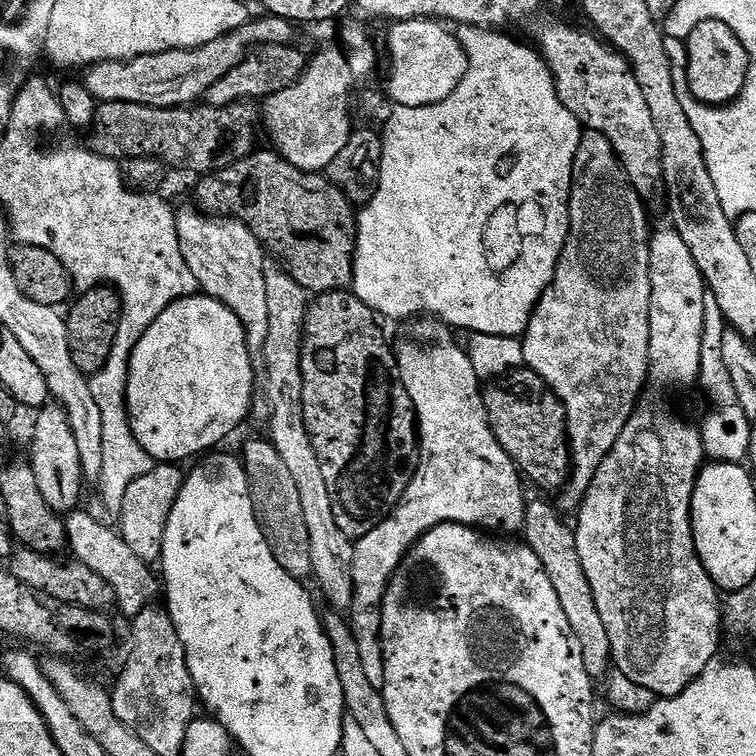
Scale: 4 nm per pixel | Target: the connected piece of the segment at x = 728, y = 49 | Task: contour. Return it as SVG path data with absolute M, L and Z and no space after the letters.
M707 20L695 25L688 36L688 80L686 86L695 100L702 104L723 106L740 97L748 77L748 52L742 42L717 20Z

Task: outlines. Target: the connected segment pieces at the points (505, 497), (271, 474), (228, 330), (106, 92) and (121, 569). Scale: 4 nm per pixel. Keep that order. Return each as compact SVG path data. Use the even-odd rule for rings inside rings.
M428 322L420 324L416 332L424 341L420 348L416 344L408 344L399 349L400 377L404 389L412 399L416 408L418 425L418 467L411 477L408 489L404 492L396 511L388 516L374 530L359 537L355 541L354 550L354 598L350 609L350 623L358 638L358 646L362 650L362 667L370 678L372 685L378 689L383 682L383 667L380 665L380 622L384 606L384 595L392 575L400 569L405 556L434 526L439 524L465 524L467 528L487 530L492 534L519 533L524 527L524 510L526 495L520 485L521 473L514 461L502 450L498 438L488 425L488 411L484 405L482 381L474 374L474 366L470 366L470 358L463 347L452 341L453 333L443 323Z
M268 438L246 441L242 459L260 529L264 531L264 537L274 558L278 558L278 566L282 566L282 570L286 570L286 574L290 574L295 580L307 581L312 576L310 530L306 530L302 498L298 498L298 486L294 486L290 469L287 468L286 462L282 462L282 454L278 454L278 450Z
M203 294L175 300L169 308L162 310L162 314L158 314L158 318L146 330L146 334L142 334L142 338L134 346L132 357L128 363L128 421L132 427L134 438L138 438L138 446L142 446L142 450L146 450L146 454L150 454L153 462L184 462L180 460L188 460L191 456L200 458L213 450L219 449L216 447L244 419L246 421L249 419L254 399L252 387L256 384L256 372L252 369L252 364L254 364L254 358L248 349L244 327L242 322L238 322L238 314L234 314L234 310L230 310L230 306L218 302L213 296Z
M271 14L263 18L265 20L249 19L242 27L214 38L214 42L206 42L200 48L179 48L139 56L133 60L111 60L93 64L83 73L83 88L97 102L134 102L155 108L183 108L195 105L207 97L210 86L214 86L218 78L226 78L226 74L230 74L234 66L241 64L253 48L262 44L292 44L295 41L297 29L293 21Z
M77 510L67 517L66 527L68 529L68 548L71 555L79 560L81 564L90 566L94 574L106 578L110 586L114 586L116 595L116 608L124 611L128 618L135 618L140 612L153 607L157 603L156 595L161 595L162 584L152 573L153 569L130 550L123 536L115 527L107 528L100 520L95 520L85 510Z

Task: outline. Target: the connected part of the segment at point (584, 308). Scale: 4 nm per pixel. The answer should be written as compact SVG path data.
M585 131L580 138L578 154L574 154L574 166L572 167L572 197L568 203L570 206L570 230L566 238L566 246L560 255L560 261L556 267L556 273L552 284L542 294L542 298L530 322L523 334L524 363L531 371L536 372L548 383L548 387L556 393L564 408L568 412L568 442L570 445L570 479L566 487L559 493L559 507L565 513L575 513L584 503L588 490L596 480L598 466L610 454L610 450L618 442L622 430L627 426L628 420L637 411L636 403L644 392L644 383L649 383L648 355L650 354L650 227L648 228L648 216L644 213L645 201L634 190L634 186L628 181L628 175L624 172L620 160L616 157L615 150L610 142L602 134Z

